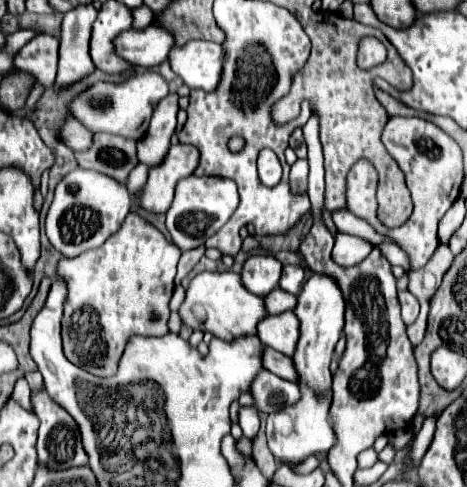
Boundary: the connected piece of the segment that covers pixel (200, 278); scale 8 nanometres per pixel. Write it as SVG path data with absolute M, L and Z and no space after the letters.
M202 272L198 274L188 290L186 300L180 306L182 322L190 328L200 328L204 332L212 332L214 336L232 342L242 336L256 336L256 326L262 318L266 318L264 298L252 294L244 284L242 276L236 272Z

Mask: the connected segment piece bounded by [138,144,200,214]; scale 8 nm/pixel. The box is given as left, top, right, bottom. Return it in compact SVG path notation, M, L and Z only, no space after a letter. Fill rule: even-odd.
M176 144L170 148L166 160L158 166L158 168L152 168L150 174L148 174L148 182L146 186L142 188L142 196L138 196L138 204L150 212L166 212L172 204L172 198L174 198L174 190L176 190L176 184L186 178L186 176L192 176L194 170L198 168L198 162L200 162L200 152L190 146L190 144Z

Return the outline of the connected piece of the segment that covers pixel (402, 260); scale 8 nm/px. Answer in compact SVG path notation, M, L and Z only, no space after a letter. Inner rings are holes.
M378 244L378 248L382 250L382 254L386 254L386 258L390 260L392 266L402 266L404 272L410 272L412 264L410 264L408 254L406 254L402 248L398 248L398 246L394 246L394 244Z

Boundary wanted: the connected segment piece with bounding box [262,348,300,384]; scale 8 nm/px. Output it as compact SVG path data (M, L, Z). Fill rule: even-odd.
M266 348L264 350L264 368L270 370L272 374L276 374L278 378L284 378L288 382L294 382L294 384L300 384L298 380L298 372L294 368L294 360L286 354L278 354L276 350L270 350Z

